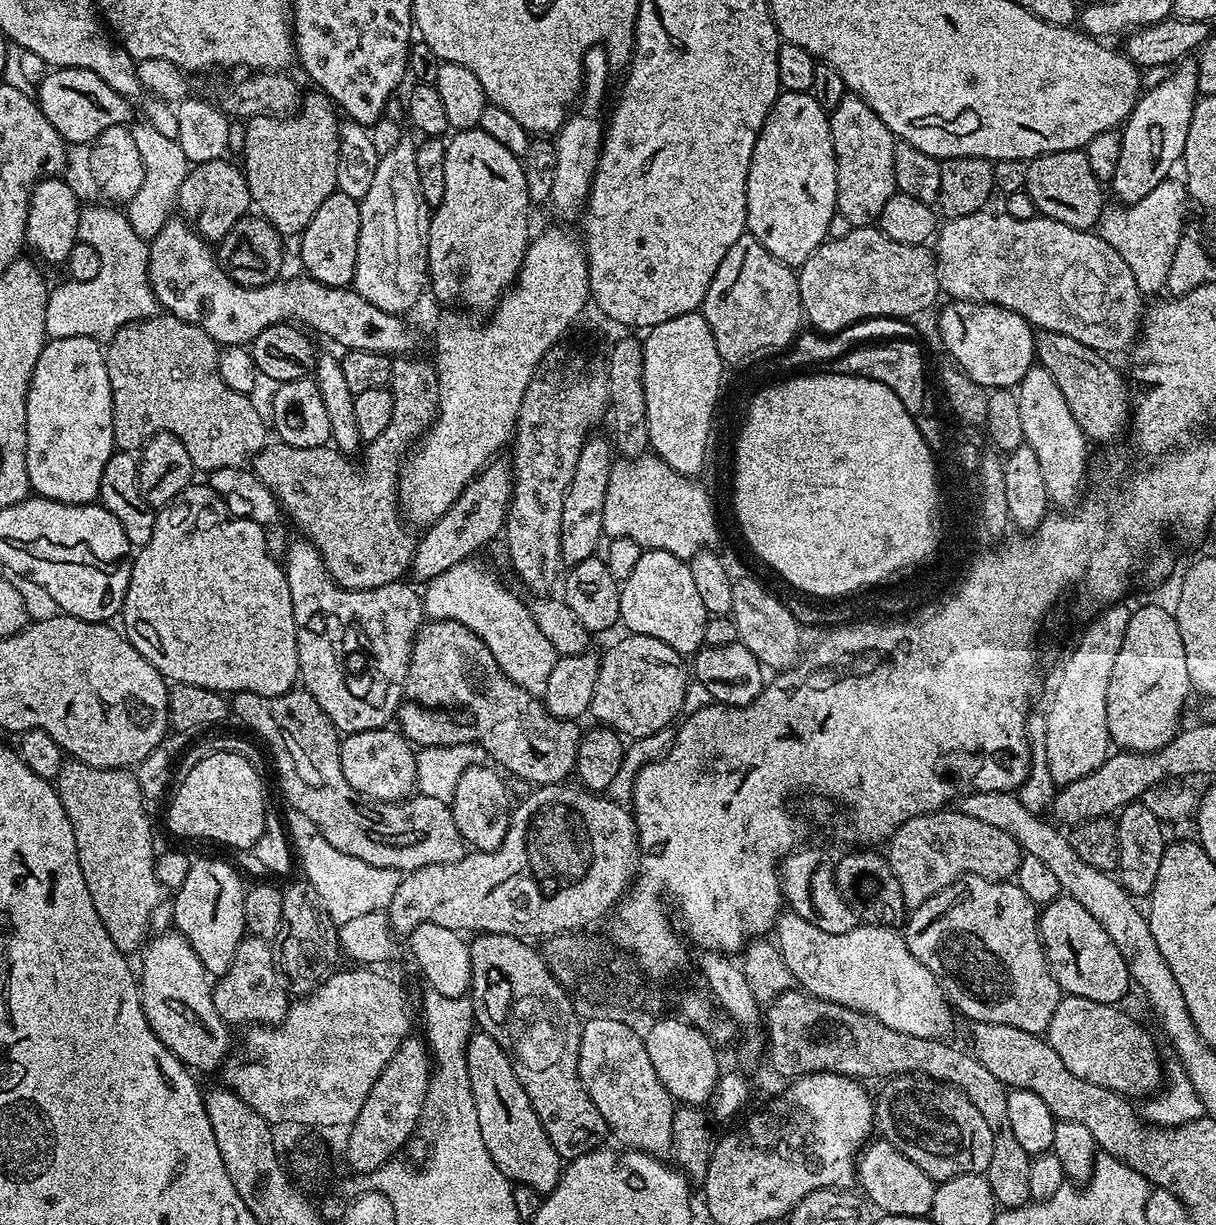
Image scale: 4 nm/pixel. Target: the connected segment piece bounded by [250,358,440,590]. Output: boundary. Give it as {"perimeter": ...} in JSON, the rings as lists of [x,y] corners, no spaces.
{"perimeter":[[[396,358],[387,387],[392,393],[392,413],[390,426],[378,434],[378,438],[367,441],[363,453],[364,465],[360,472],[351,464],[349,457],[335,446],[323,448],[295,448],[279,442],[269,443],[260,449],[251,461],[251,471],[265,484],[280,503],[283,515],[296,523],[301,537],[310,540],[322,554],[330,578],[343,588],[350,590],[370,590],[403,581],[409,575],[409,564],[415,554],[417,537],[412,537],[409,525],[402,519],[398,503],[398,481],[402,461],[416,441],[432,427],[436,412],[440,409],[440,375],[431,359],[412,360]]]}

